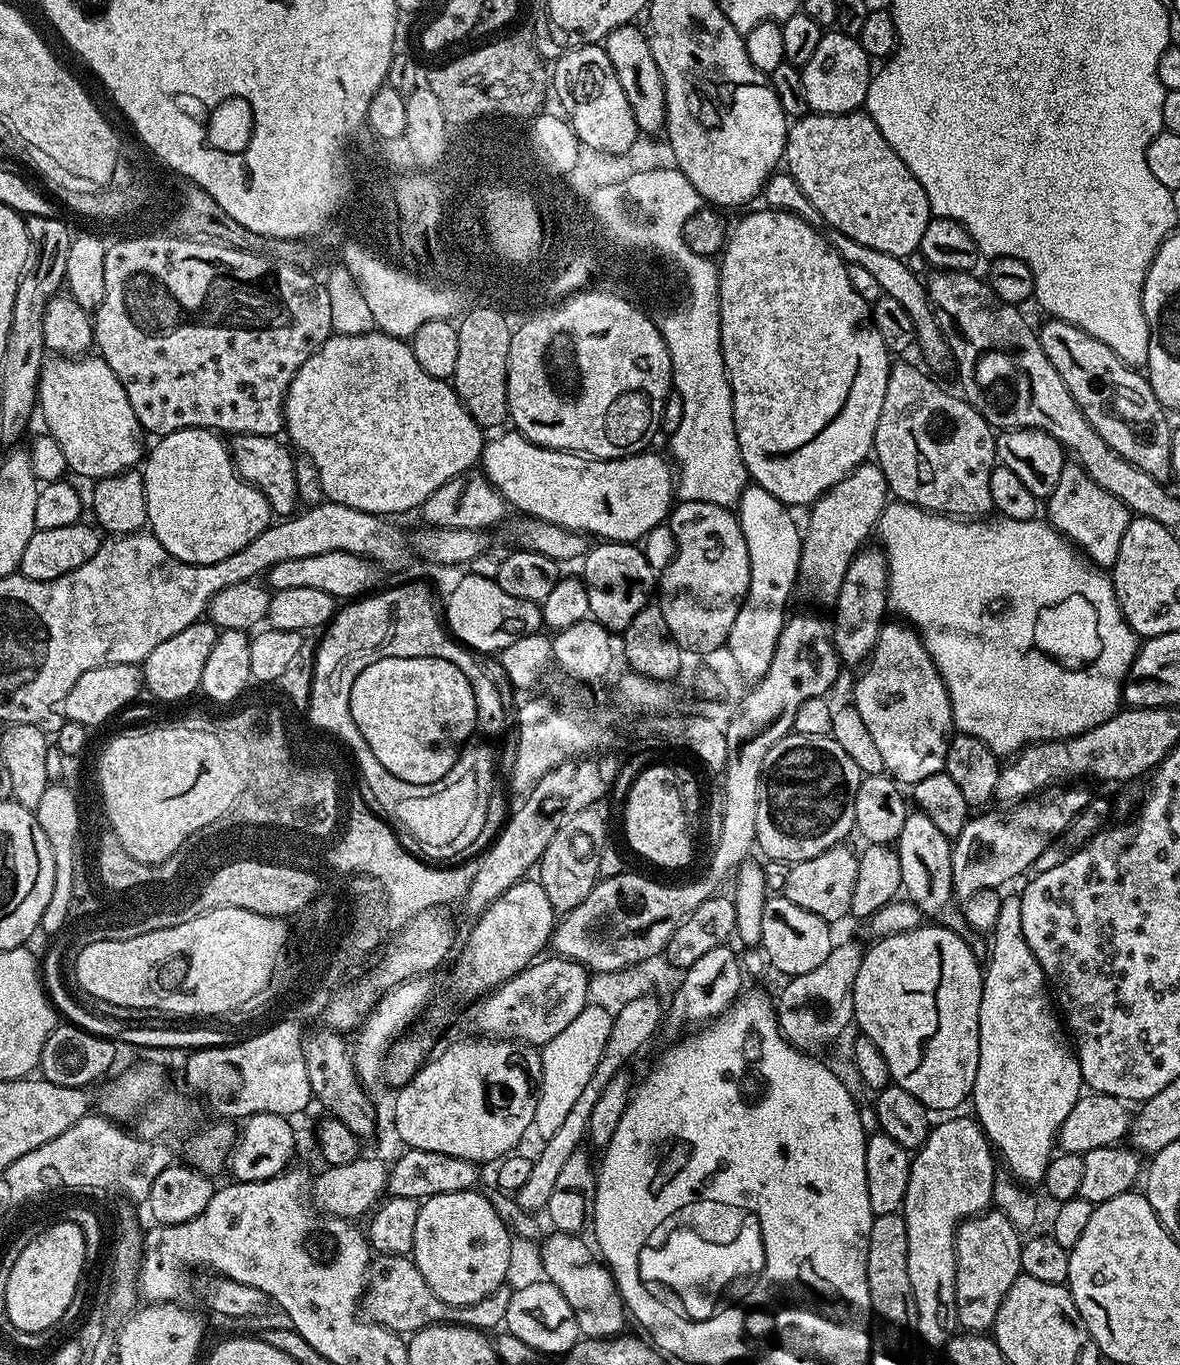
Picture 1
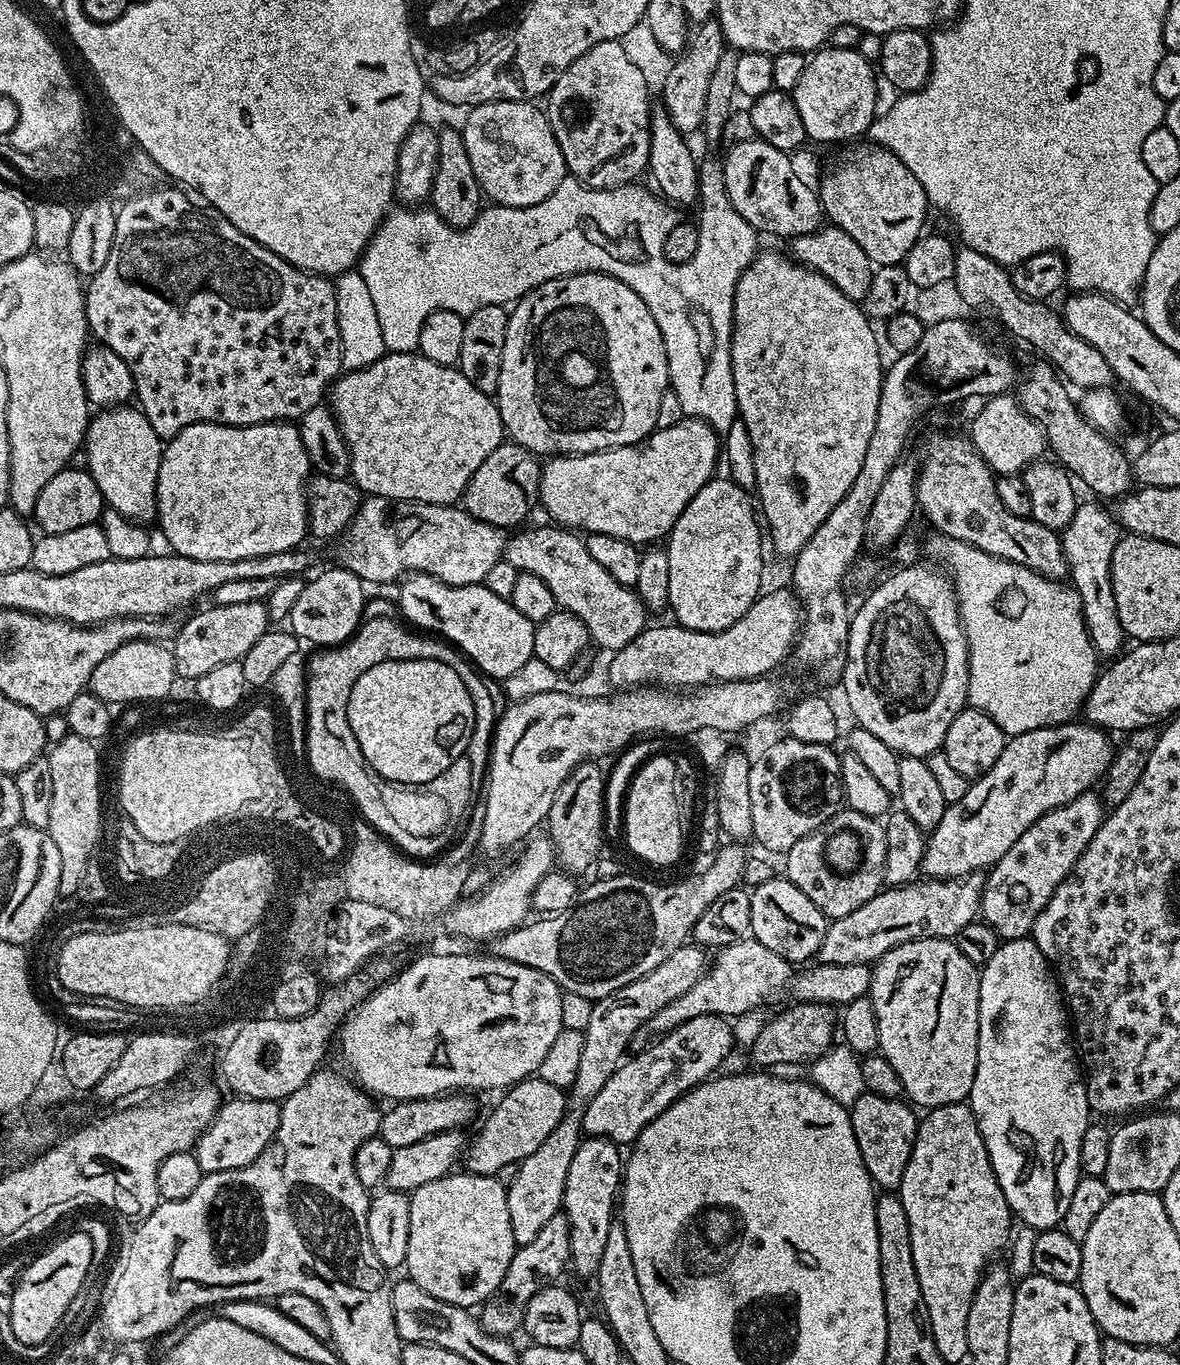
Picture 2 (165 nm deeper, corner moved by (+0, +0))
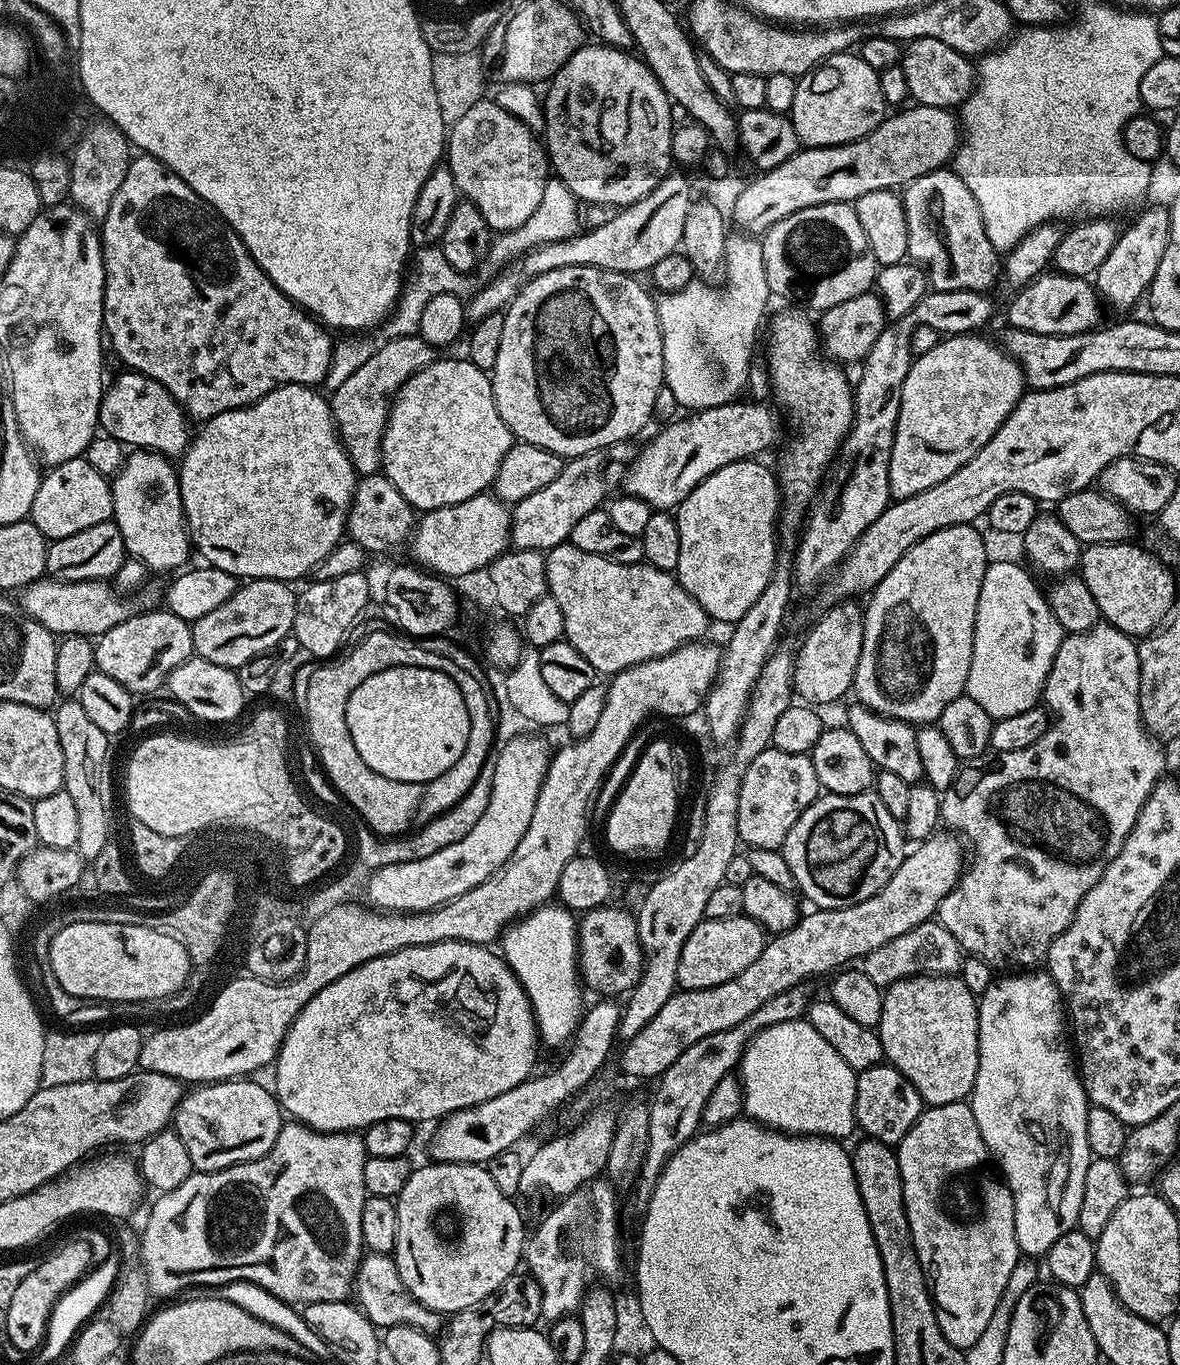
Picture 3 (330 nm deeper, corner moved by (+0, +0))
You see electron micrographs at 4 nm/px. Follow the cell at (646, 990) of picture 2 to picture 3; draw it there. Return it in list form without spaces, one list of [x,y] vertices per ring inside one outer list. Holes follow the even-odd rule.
[[[746,915],[717,920],[703,919],[698,926],[694,926],[690,938],[686,938],[686,946],[682,946],[676,983],[681,989],[702,990],[730,982],[735,976],[742,974],[742,970],[746,970],[746,966],[750,966],[754,958],[762,954],[765,943],[764,927]]]

